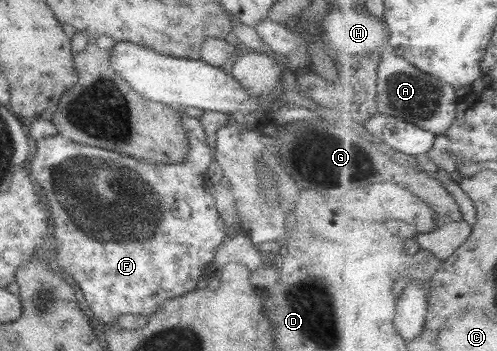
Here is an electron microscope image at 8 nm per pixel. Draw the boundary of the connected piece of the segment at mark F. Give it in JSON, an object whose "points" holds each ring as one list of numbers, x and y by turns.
{"points":[[192,107,185,108,185,111,181,114,181,127,187,137,189,149,186,160,173,165,156,165,155,163,145,162,145,159,135,159,135,154,133,156,121,156,121,154,117,154,115,151,107,151,95,146,71,142,71,140,67,140,57,133,54,136,33,141,36,152,35,157,29,164,28,176,38,185,41,195,50,209,53,219,56,262,72,276,75,284,79,286,82,292,83,298,87,303,87,308,101,322,116,326,119,317,129,313,149,317,159,309,159,305,163,305,170,298,181,296,182,294,195,290,197,281,200,280,201,274,205,271,206,264,213,259,215,250,223,243,223,237,228,233,226,227,223,225,220,214,215,208,214,198,208,188,203,185,203,177,201,177,207,172,211,158,211,151,206,143,204,131,198,120,202,114,203,111,201,109]]}

